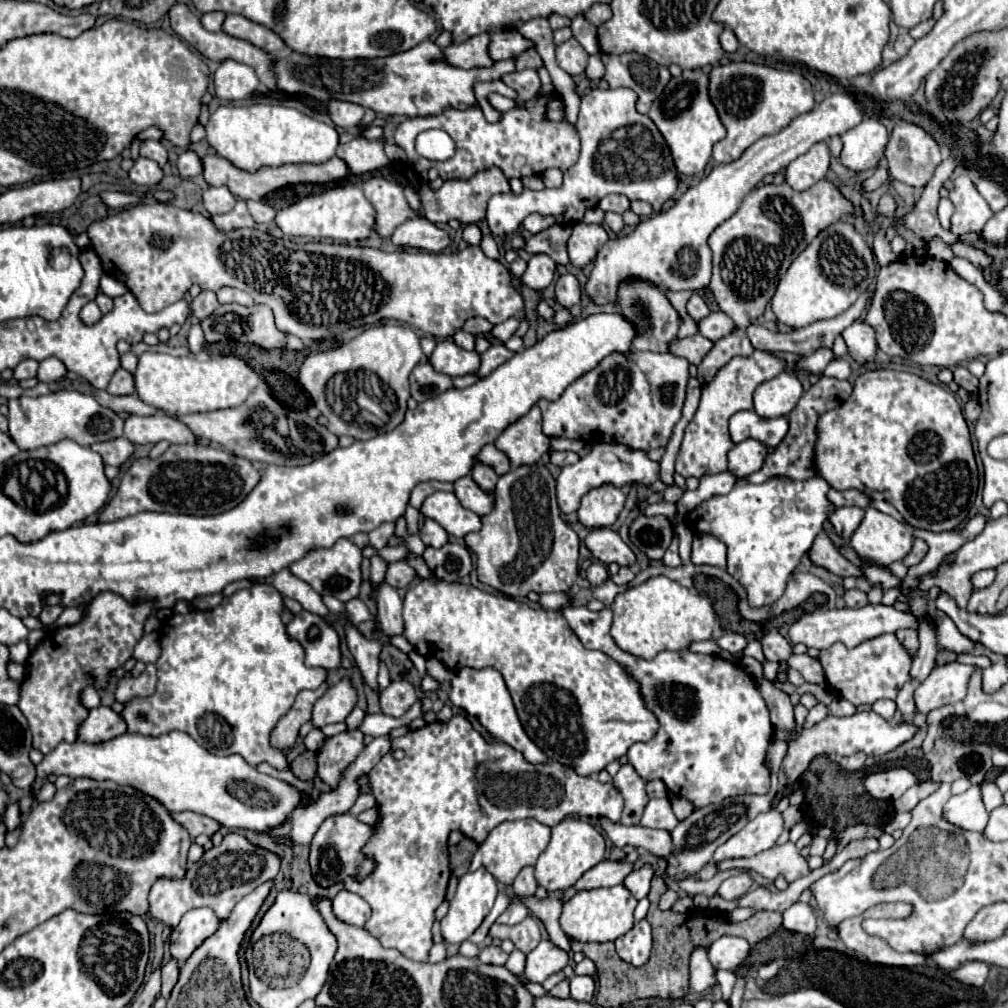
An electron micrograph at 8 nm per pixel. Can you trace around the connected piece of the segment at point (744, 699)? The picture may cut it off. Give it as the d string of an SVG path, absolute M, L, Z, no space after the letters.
M564 607L562 615L566 617L572 631L578 635L586 649L596 649L624 665L640 683L642 697L648 709L658 717L660 729L648 743L634 743L628 749L628 763L636 769L636 773L644 781L660 779L666 783L668 791L680 797L686 797L696 809L724 801L726 797L736 795L766 795L770 791L770 769L766 765L766 751L774 735L774 727L770 723L768 707L756 689L754 679L742 671L740 665L734 665L718 655L700 655L682 651L662 651L654 659L646 661L622 651L614 639L610 637L612 611L606 607L602 611L588 611L586 607Z

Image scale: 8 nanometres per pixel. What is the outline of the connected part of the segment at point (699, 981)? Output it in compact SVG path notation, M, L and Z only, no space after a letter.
M694 949L690 957L690 989L706 991L716 985L716 969L708 961L704 949Z

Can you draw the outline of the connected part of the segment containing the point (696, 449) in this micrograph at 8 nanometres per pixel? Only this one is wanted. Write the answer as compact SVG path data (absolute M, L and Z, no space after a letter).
M754 349L750 357L732 357L724 367L718 369L714 379L702 387L702 399L698 411L684 431L684 439L676 457L676 471L684 477L702 477L704 473L726 471L726 455L732 449L732 439L728 435L728 419L738 413L752 409L752 393L756 385L786 371L786 361L770 351Z

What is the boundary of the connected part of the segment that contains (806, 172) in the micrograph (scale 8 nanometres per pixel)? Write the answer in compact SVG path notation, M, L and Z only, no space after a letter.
M824 141L816 143L808 153L796 157L786 167L786 183L796 191L804 191L812 187L816 181L824 179L828 167L830 167L830 149Z

